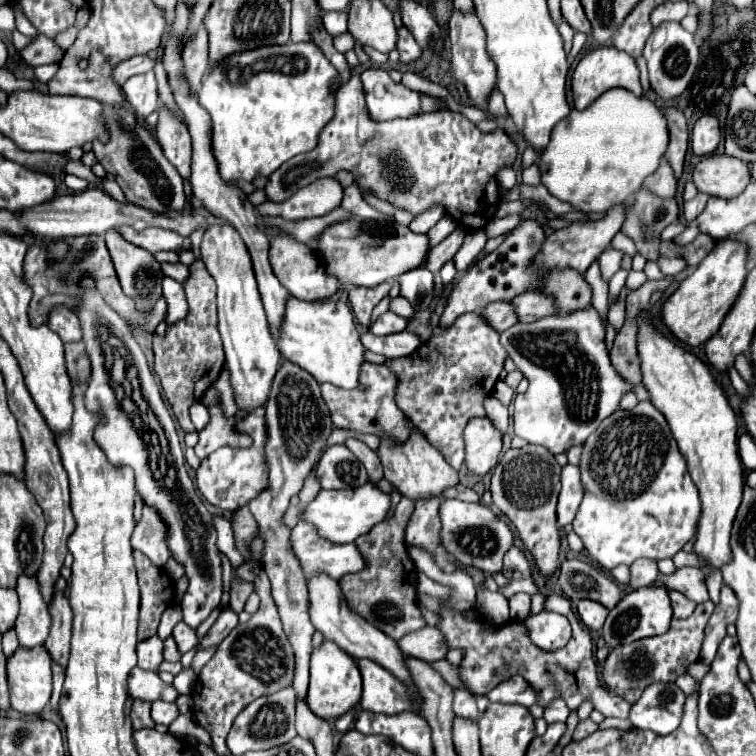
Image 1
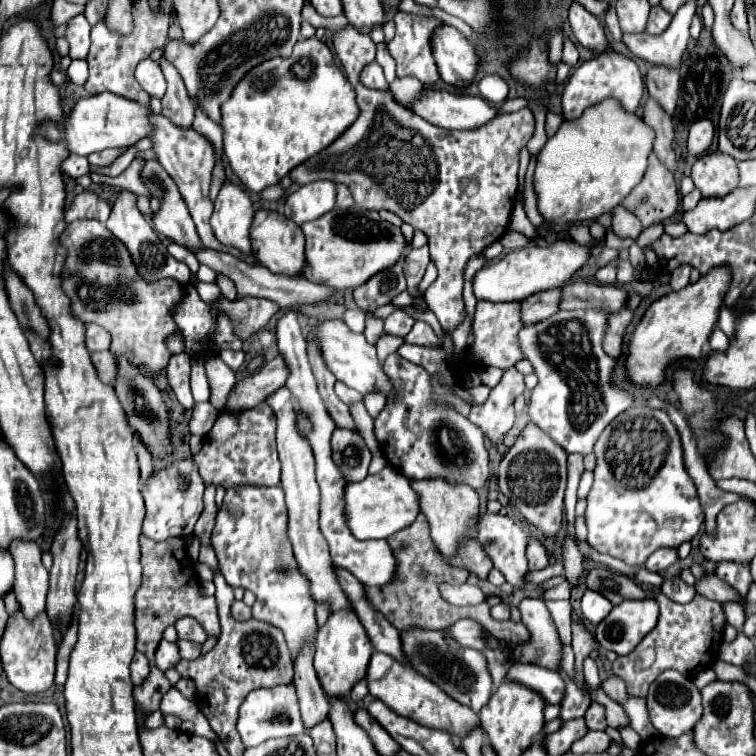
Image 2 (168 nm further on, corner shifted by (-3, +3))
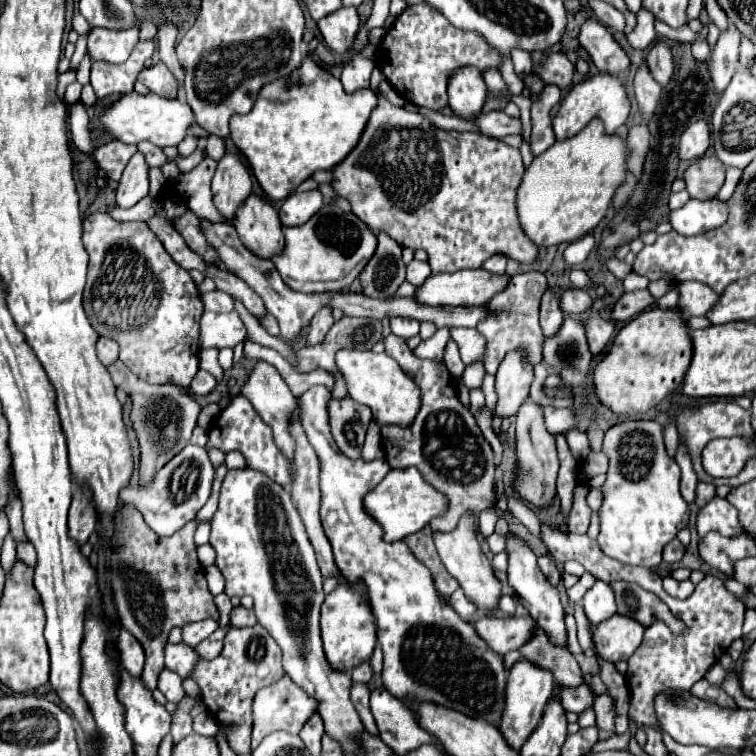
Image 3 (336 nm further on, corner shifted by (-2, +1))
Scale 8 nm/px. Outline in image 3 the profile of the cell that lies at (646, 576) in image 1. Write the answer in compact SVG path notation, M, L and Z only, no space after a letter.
M673 539L673 541L667 543L667 547L663 549L663 561L665 561L665 563L677 563L677 561L681 561L683 553L685 553L685 547L679 543L679 539Z

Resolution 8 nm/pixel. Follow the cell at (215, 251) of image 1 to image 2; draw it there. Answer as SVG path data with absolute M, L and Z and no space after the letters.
M226 181L214 201L214 215L212 215L212 229L220 243L238 247L242 253L252 255L250 249L250 223L254 217L254 207L248 193L232 183Z

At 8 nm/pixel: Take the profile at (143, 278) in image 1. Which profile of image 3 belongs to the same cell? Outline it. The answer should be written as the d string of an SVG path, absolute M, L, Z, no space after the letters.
M137 151L131 157L131 161L127 163L127 167L123 171L123 177L119 181L117 199L115 199L117 207L129 209L135 203L139 203L143 197L147 197L147 193L149 193L147 173L149 173L149 165L145 163L145 157Z

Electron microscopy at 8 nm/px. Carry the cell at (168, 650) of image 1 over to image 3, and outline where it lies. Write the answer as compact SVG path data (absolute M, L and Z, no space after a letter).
M227 627L217 629L209 639L201 641L201 643L195 647L195 651L199 653L199 657L201 657L201 659L215 659L215 657L221 653L225 633L227 633Z

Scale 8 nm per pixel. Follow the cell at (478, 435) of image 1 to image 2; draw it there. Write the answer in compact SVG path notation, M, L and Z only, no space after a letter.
M516 367L506 369L488 399L470 409L468 419L478 425L492 443L498 443L514 425L514 401L524 389L524 375Z

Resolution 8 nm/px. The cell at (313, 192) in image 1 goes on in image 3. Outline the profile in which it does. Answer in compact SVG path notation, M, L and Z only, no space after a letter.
M319 189L295 193L285 199L279 209L283 225L303 225L323 207L323 195Z

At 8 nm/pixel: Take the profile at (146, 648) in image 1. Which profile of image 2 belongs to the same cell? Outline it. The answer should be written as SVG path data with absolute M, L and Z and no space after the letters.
M166 639L160 641L158 651L156 651L156 665L162 671L168 671L172 667L176 667L176 663L180 661L180 653L178 653L178 645L170 643Z

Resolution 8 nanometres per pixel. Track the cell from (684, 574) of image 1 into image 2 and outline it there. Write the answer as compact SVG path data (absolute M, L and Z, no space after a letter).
M710 575L710 577L704 577L702 581L698 581L696 591L700 595L720 601L720 603L738 603L738 605L746 607L746 597L736 597L736 591L730 589L730 585L722 579L718 579L716 575Z

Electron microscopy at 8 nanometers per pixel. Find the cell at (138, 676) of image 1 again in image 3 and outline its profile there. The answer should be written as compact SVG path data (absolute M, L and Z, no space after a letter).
M121 631L119 635L119 653L121 653L121 665L131 677L141 677L145 655L139 641L129 631Z

